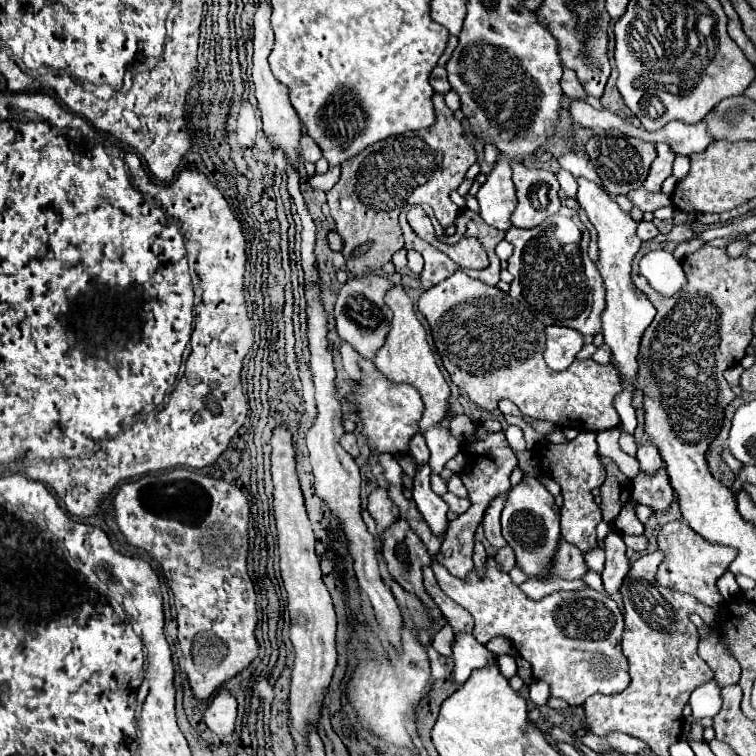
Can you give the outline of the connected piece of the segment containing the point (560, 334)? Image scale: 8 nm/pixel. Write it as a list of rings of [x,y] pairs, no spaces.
[[[547,326],[547,350],[545,362],[551,370],[565,370],[583,348],[583,334],[563,326]]]

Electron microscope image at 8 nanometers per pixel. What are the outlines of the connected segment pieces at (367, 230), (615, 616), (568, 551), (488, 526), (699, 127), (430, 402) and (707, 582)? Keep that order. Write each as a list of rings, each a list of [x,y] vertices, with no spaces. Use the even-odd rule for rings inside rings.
[[[433,94],[431,102],[435,108],[435,124],[431,128],[389,136],[365,148],[361,154],[341,164],[341,178],[327,192],[335,232],[343,238],[345,266],[355,276],[379,270],[403,248],[403,234],[397,220],[403,206],[429,204],[443,228],[451,226],[459,214],[459,208],[451,202],[449,194],[459,188],[477,156],[463,136],[461,122],[457,122],[447,108],[443,94]],[[363,242],[371,242],[371,248],[359,258],[351,258],[351,252]]]
[[[381,454],[379,464],[387,480],[389,498],[395,502],[401,518],[409,522],[433,558],[431,568],[439,588],[473,616],[473,636],[477,642],[487,644],[493,636],[515,634],[515,648],[531,664],[533,678],[545,680],[551,688],[551,696],[565,700],[569,706],[579,706],[597,692],[617,694],[629,686],[627,660],[621,652],[623,616],[613,598],[585,588],[575,592],[553,592],[541,600],[531,600],[511,582],[509,574],[499,572],[493,558],[487,560],[483,580],[475,572],[471,572],[465,582],[451,576],[435,560],[435,554],[441,548],[439,538],[433,536],[429,526],[423,522],[415,502],[407,500],[403,494],[403,470],[399,462],[391,454]]]
[[[561,540],[559,550],[555,554],[553,574],[557,574],[559,578],[565,578],[565,580],[575,580],[575,578],[583,578],[587,570],[589,568],[583,560],[581,550],[577,546],[571,546],[569,542]]]
[[[497,496],[491,506],[487,508],[485,512],[485,518],[483,518],[483,530],[485,530],[485,538],[489,540],[489,544],[493,548],[503,548],[507,542],[505,538],[501,536],[501,524],[499,524],[499,518],[501,518],[501,510],[505,506],[505,496]]]
[[[675,120],[675,122],[669,122],[667,128],[657,132],[639,130],[637,136],[647,142],[665,142],[673,148],[675,154],[685,154],[685,156],[703,152],[713,142],[713,138],[707,132],[707,120],[697,124],[685,124]]]
[[[393,284],[391,290],[387,290],[387,294],[385,294],[385,304],[393,310],[393,320],[391,320],[391,330],[387,334],[385,344],[375,354],[375,366],[379,366],[379,370],[383,374],[387,374],[389,380],[409,382],[421,392],[421,398],[425,402],[425,412],[423,412],[423,418],[419,422],[419,432],[423,434],[425,430],[439,424],[449,414],[449,402],[447,402],[449,386],[447,386],[441,370],[437,368],[431,346],[427,342],[425,328],[417,320],[415,310],[413,310],[413,302],[407,296],[407,292],[403,290],[403,286]]]
[[[681,520],[669,522],[669,524],[665,524],[659,530],[659,534],[657,534],[657,546],[665,554],[663,562],[659,564],[657,578],[655,578],[661,586],[691,594],[698,601],[715,609],[721,609],[724,606],[725,600],[719,593],[716,582],[717,578],[723,576],[725,570],[729,568],[729,564],[733,562],[735,548],[707,542],[705,538],[701,538],[699,534],[695,534],[695,530],[691,530]]]

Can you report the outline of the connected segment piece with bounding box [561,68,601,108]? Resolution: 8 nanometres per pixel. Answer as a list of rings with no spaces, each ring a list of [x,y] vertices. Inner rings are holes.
[[[565,68],[563,78],[561,78],[561,88],[563,88],[565,96],[569,96],[569,98],[579,98],[579,100],[583,100],[583,102],[587,102],[587,104],[591,104],[591,106],[595,106],[595,108],[601,108],[601,106],[599,106],[599,100],[595,100],[595,98],[591,98],[591,96],[585,94],[585,90],[583,90],[583,86],[579,84],[579,80],[577,80],[577,76],[575,76],[573,70],[567,70],[567,68]]]

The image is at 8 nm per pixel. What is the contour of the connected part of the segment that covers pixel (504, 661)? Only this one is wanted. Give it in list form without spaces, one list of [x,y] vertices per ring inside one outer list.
[[[501,654],[501,656],[497,656],[497,664],[499,664],[499,670],[501,670],[501,674],[505,674],[505,678],[511,678],[511,676],[517,672],[515,658],[513,658],[513,656]]]

